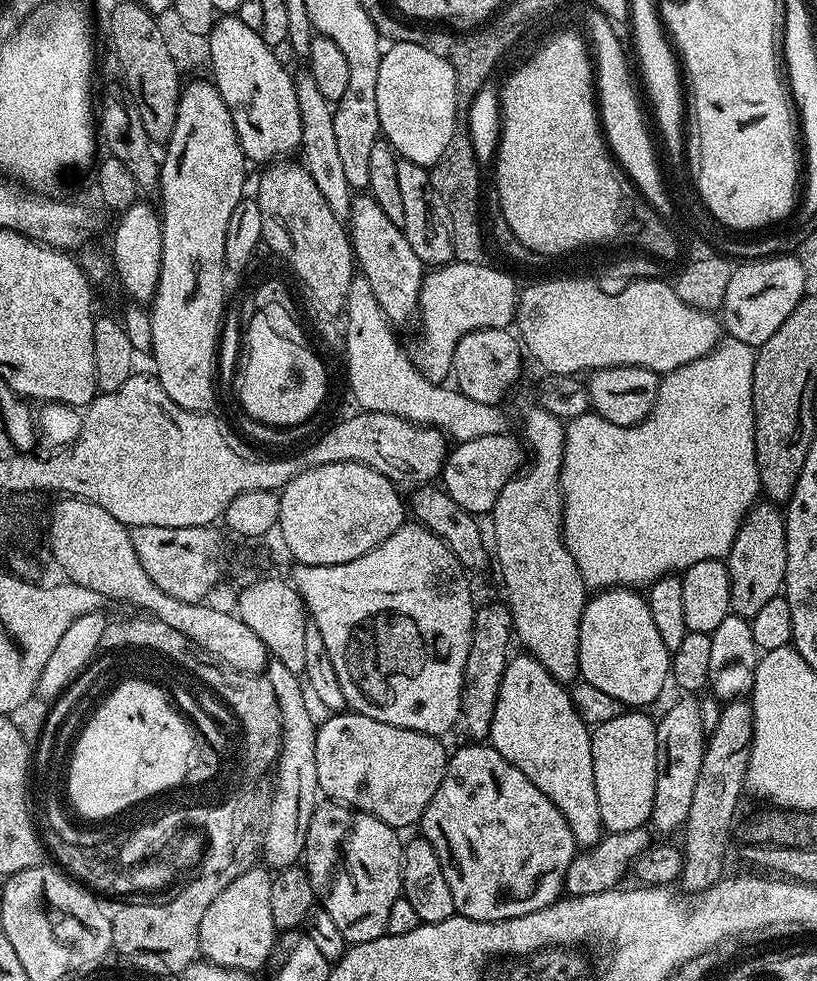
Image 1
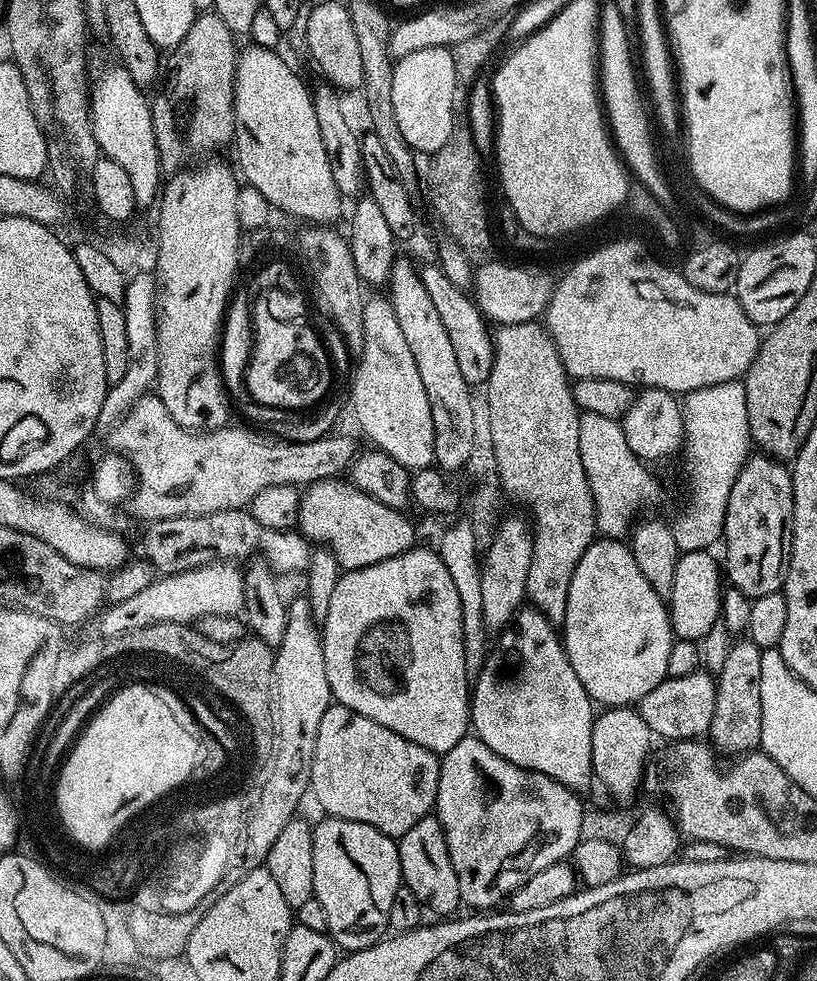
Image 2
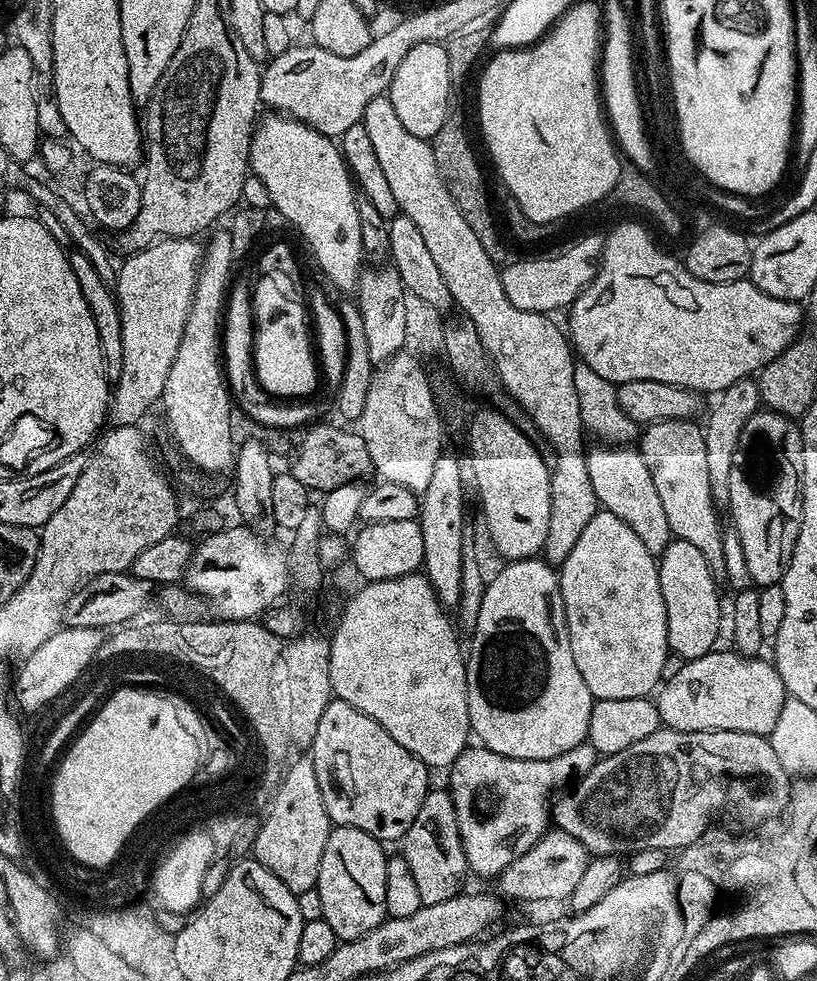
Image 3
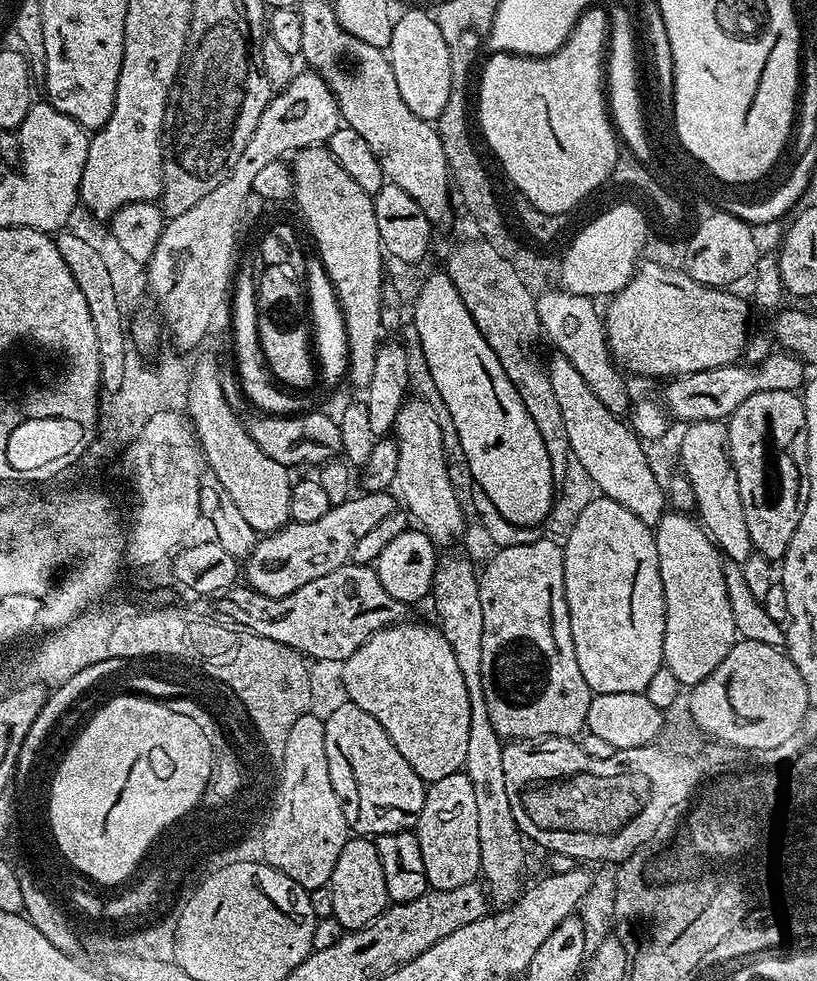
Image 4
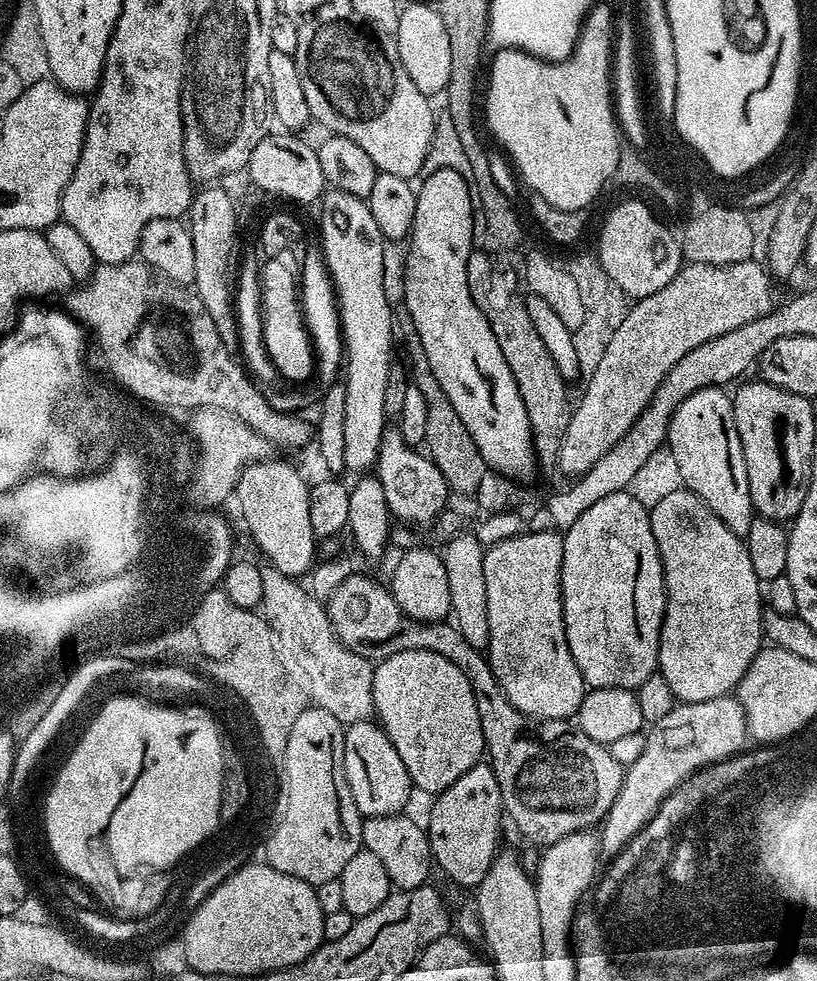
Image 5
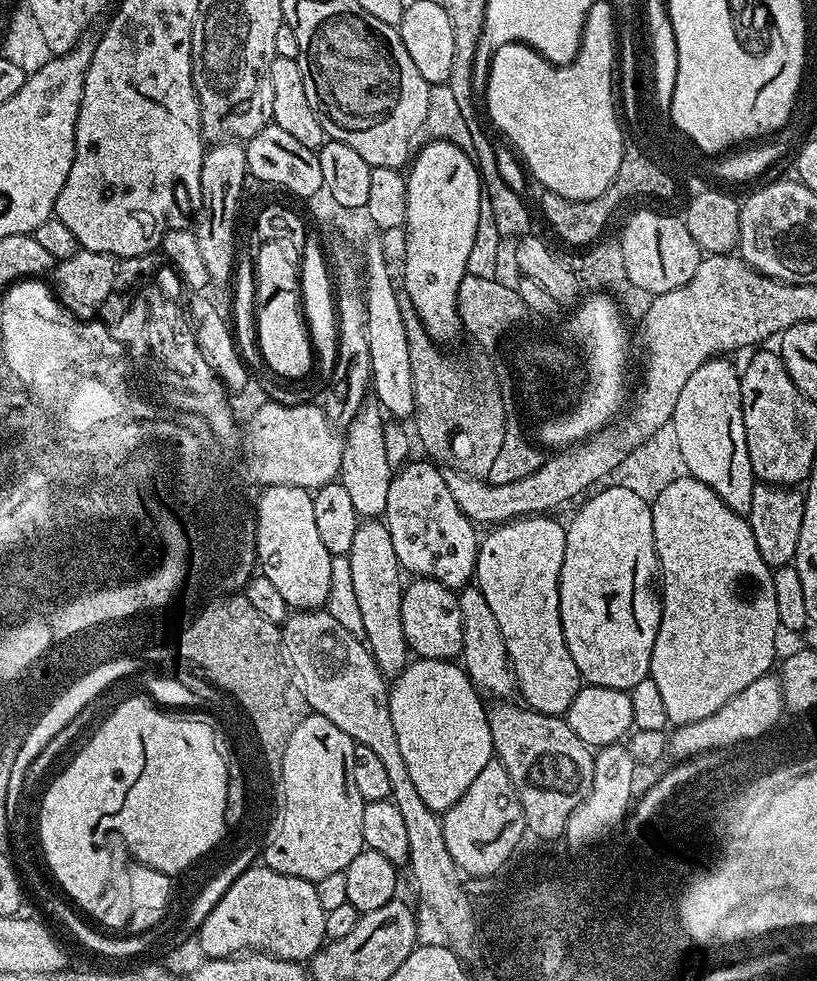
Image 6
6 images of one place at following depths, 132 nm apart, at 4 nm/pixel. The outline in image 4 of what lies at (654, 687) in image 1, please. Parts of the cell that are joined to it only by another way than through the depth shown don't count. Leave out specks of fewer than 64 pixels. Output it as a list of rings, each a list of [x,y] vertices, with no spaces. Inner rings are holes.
[[[600,494],[579,515],[574,528],[570,530],[568,540],[562,544],[562,547],[564,549],[564,593],[570,614],[570,634],[574,642],[574,654],[578,658],[578,670],[582,670],[582,678],[586,678],[586,686],[596,694],[643,692],[646,686],[650,686],[650,678],[654,678],[654,673],[664,663],[664,591],[658,570],[658,546],[653,529],[644,524],[642,518],[634,518],[634,514],[626,510],[626,506],[618,506],[618,502]]]

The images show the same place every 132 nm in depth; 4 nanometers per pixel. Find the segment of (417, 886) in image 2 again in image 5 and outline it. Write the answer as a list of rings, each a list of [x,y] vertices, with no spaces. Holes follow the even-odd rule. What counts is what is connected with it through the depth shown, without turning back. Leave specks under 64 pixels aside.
[[[478,762],[435,797],[426,819],[426,831],[435,867],[468,890],[486,878],[500,844],[500,819],[505,819],[498,778],[491,764]]]

